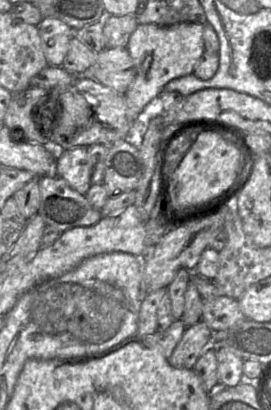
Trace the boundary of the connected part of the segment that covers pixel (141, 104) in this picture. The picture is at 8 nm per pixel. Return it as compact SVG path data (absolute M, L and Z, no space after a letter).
M178 23L169 26L138 25L126 47L136 69L135 79L124 94L133 122L147 107L154 106L167 83L194 72L205 51L203 30L204 25L198 23Z

